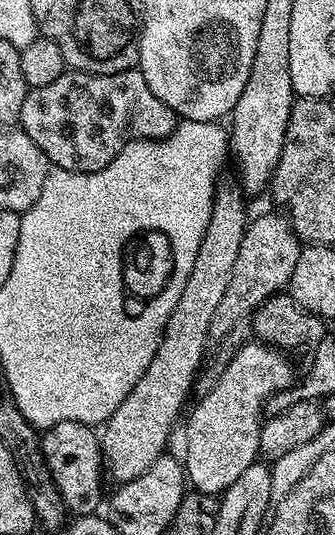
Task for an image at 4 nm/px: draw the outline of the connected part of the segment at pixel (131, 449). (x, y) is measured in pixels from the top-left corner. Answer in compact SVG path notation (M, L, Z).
M221 179L216 185L214 202L210 222L206 226L206 234L202 234L202 246L198 246L198 258L194 258L194 270L190 270L190 278L186 278L186 287L182 290L173 312L170 313L170 322L162 330L162 342L158 342L158 350L154 350L154 358L150 366L146 366L146 374L134 382L134 390L126 394L122 406L114 410L109 420L105 420L102 431L99 433L100 450L104 453L104 464L109 477L116 479L117 485L130 482L138 478L138 474L146 474L160 456L165 455L168 439L172 436L172 427L176 419L185 411L184 403L194 392L196 378L205 359L205 349L208 346L208 333L211 330L210 318L214 318L214 310L220 308L222 294L229 285L230 274L233 273L234 264L238 259L239 246L250 223L250 216L244 213L246 197L235 179Z

